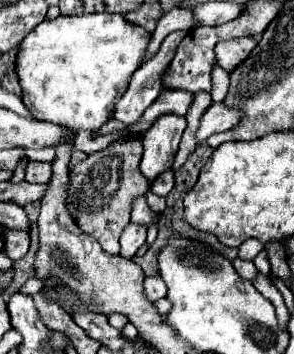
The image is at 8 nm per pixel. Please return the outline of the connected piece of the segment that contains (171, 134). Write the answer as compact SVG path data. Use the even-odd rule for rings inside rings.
M166 113L158 117L152 123L152 127L144 133L142 137L144 155L140 161L140 169L148 177L148 181L154 181L162 171L172 167L186 125L188 125L186 117L180 117L176 113Z

